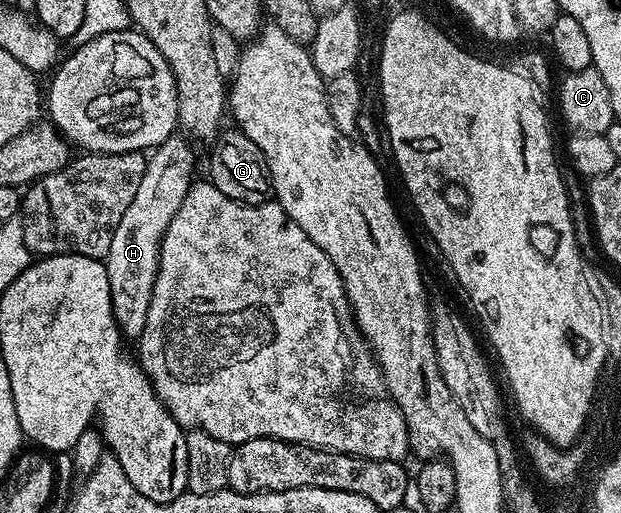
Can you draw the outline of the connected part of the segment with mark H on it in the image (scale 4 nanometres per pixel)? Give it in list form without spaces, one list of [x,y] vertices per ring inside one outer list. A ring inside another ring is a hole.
[[[174,135],[152,150],[147,158],[145,174],[137,187],[137,194],[118,222],[109,245],[109,253],[104,259],[114,319],[124,338],[131,341],[138,340],[144,331],[153,285],[156,284],[160,243],[165,229],[176,216],[193,182],[195,153],[186,141],[189,142],[184,136]]]

